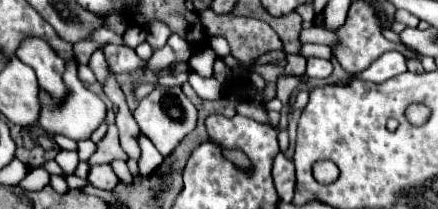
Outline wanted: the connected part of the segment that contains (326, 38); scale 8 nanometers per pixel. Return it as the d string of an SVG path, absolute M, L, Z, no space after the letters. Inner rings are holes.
M314 26L314 28L308 28L308 30L302 30L300 34L302 42L316 42L316 44L326 44L326 46L332 46L336 44L336 34L334 32L328 32L320 26Z

